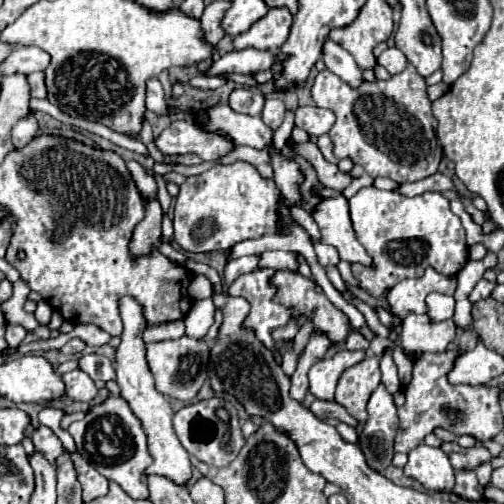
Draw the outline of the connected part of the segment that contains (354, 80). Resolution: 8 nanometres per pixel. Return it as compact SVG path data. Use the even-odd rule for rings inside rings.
M325 40L323 44L323 62L325 66L337 74L341 80L345 80L349 86L359 86L363 82L363 76L361 76L361 68L355 64L353 56L337 46L333 40Z

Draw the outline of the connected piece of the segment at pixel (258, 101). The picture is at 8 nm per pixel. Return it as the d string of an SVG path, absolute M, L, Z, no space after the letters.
M235 88L229 94L229 106L237 112L258 116L262 112L265 98L261 93L256 93L251 89Z

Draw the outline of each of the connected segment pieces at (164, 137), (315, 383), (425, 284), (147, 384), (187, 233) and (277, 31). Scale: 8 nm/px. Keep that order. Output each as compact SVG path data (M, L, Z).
M185 120L173 122L169 128L165 128L161 136L155 138L155 144L163 154L197 154L203 160L213 162L233 150L233 144L223 136L195 128Z
M339 350L331 358L323 358L321 362L313 364L309 370L309 392L319 400L333 400L337 380L345 368L351 368L353 364L361 362L365 352L349 352Z
M429 268L421 278L403 280L393 286L387 294L387 310L399 320L405 320L409 314L425 314L425 296L429 292L453 294L455 286L455 276L445 278L443 274L437 274L433 268Z
M123 296L119 300L119 312L121 312L121 320L123 320L123 334L121 334L121 344L117 346L117 352L115 352L117 384L121 388L121 398L127 400L129 408L141 420L141 424L147 432L149 454L153 456L153 464L147 468L147 474L159 474L159 476L171 478L177 484L187 484L187 480L191 476L189 454L175 436L175 430L173 430L173 424L171 424L173 410L171 410L169 402L165 400L165 396L157 392L153 374L151 374L151 370L147 366L147 360L145 360L143 332L147 328L147 320L145 320L145 314L143 314L143 306L133 296Z
M247 162L215 164L211 170L187 178L175 200L175 242L185 252L229 250L247 238L261 238L277 230L277 202L281 192Z
M271 8L261 20L257 20L247 32L241 32L233 38L233 48L255 48L277 52L289 36L293 16L287 10Z

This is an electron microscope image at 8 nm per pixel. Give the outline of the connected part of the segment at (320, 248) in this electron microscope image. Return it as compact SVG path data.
M313 242L313 248L315 248L315 254L317 254L317 260L319 264L321 262L329 262L329 264L337 264L339 262L339 254L333 246L325 246L323 242Z

